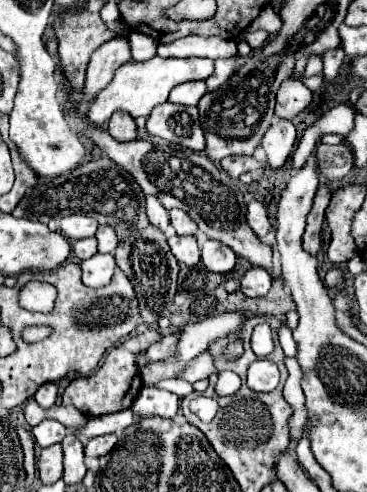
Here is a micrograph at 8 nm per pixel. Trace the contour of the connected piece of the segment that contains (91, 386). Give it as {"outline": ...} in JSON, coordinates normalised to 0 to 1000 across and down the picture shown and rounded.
{"outline":[[[406,667],[390,679],[362,683],[362,687],[341,691],[335,699],[324,699],[319,707],[308,707],[270,752],[259,752],[248,764],[215,764],[215,768],[204,768],[177,789],[177,797],[172,797],[172,821],[193,821],[193,825],[204,825],[210,833],[221,833],[237,846],[281,846],[281,841],[302,841],[302,837],[324,837],[324,833],[357,829],[362,813],[346,813],[346,809],[357,801],[368,805],[368,797],[373,797],[373,789],[362,785],[368,776],[379,776],[373,720],[390,715],[390,711],[401,711],[428,691],[439,691],[439,675],[428,667]]]}

